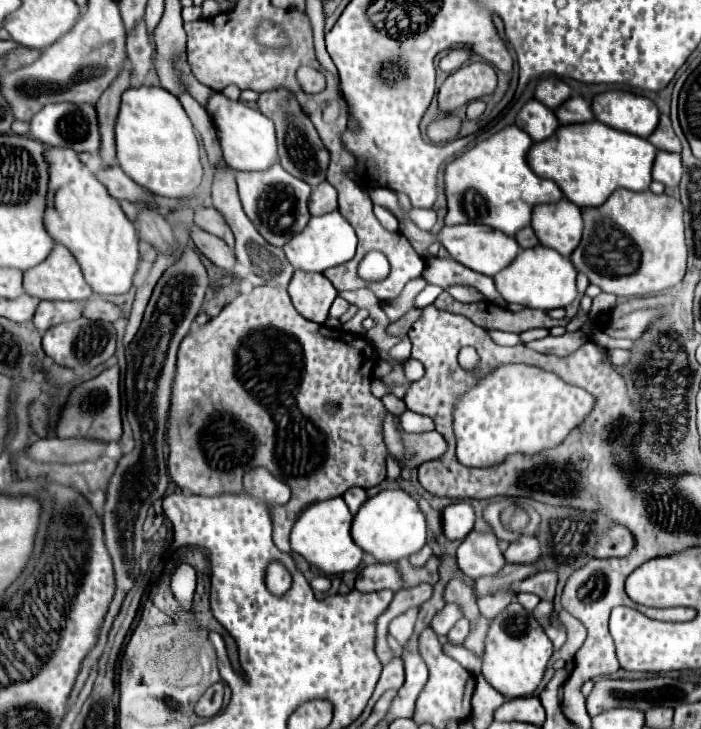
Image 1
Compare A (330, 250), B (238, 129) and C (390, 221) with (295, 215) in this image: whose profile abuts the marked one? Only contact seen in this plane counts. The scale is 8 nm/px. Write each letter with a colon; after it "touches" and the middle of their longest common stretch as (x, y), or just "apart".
A: touches (299, 233)
B: touches (258, 171)
C: apart

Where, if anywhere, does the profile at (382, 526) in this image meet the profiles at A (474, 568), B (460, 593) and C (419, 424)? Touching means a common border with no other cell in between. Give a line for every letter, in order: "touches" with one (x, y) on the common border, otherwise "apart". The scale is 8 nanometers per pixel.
A: apart
B: apart
C: apart

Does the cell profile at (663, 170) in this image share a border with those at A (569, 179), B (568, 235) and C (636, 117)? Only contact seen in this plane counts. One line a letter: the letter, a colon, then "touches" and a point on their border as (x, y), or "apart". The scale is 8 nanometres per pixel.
A: touches (653, 165)
B: apart
C: apart

